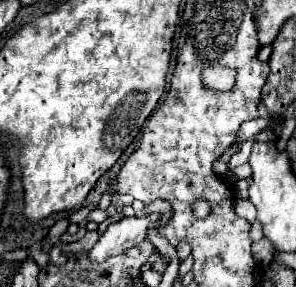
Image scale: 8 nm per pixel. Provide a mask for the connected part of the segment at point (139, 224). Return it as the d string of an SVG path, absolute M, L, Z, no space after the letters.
M160 215L148 217L124 217L118 223L112 223L106 233L98 239L98 243L88 251L92 263L102 263L108 257L120 255L130 247L136 247L146 239L146 229L152 221L160 219Z

